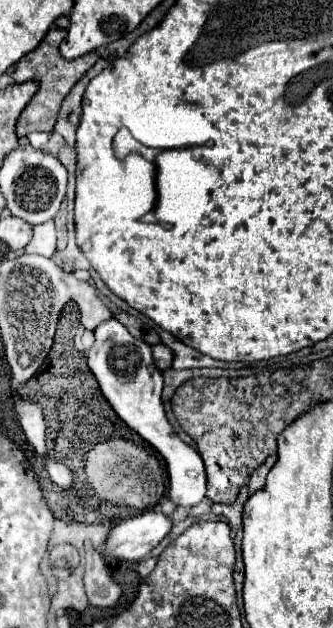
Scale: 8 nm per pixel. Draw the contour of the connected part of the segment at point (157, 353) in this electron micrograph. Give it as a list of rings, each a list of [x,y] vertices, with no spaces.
[[[160,343],[160,345],[154,345],[152,349],[154,349],[152,353],[154,353],[156,367],[158,367],[160,371],[170,369],[170,367],[172,367],[172,357],[174,357],[174,355],[172,355],[172,351],[170,351],[166,345],[162,345],[162,343]]]

